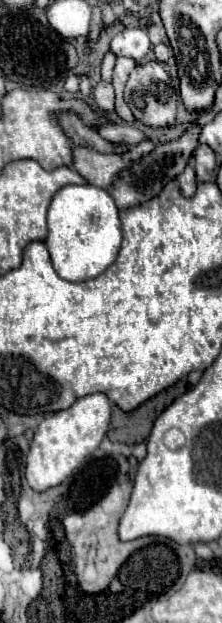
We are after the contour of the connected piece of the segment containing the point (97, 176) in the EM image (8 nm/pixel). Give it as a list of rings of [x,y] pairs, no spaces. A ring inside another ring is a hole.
[[[150,139],[140,141],[138,145],[130,147],[126,155],[96,155],[92,149],[84,147],[72,147],[72,159],[74,159],[74,169],[92,185],[100,187],[110,187],[114,175],[122,171],[124,167],[130,165],[130,161],[136,161],[144,153],[152,151],[154,143]]]

